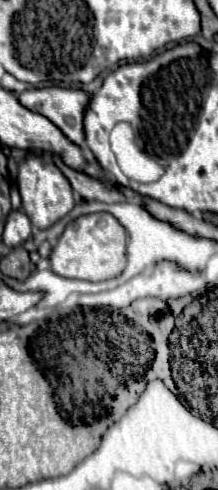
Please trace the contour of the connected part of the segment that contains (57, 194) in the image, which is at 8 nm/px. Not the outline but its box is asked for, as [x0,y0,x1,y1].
[18,155,74,229]

